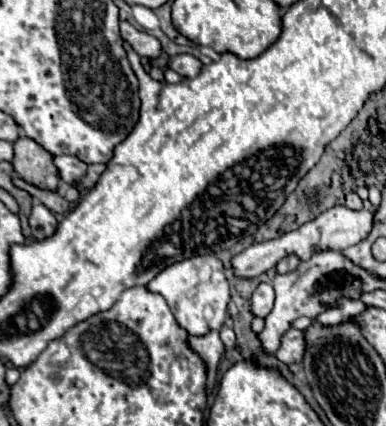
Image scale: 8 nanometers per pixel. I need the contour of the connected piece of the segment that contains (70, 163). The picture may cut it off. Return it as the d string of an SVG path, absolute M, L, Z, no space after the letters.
M54 156L54 166L58 168L58 174L66 184L74 184L78 178L86 174L86 168L88 168L76 156Z

